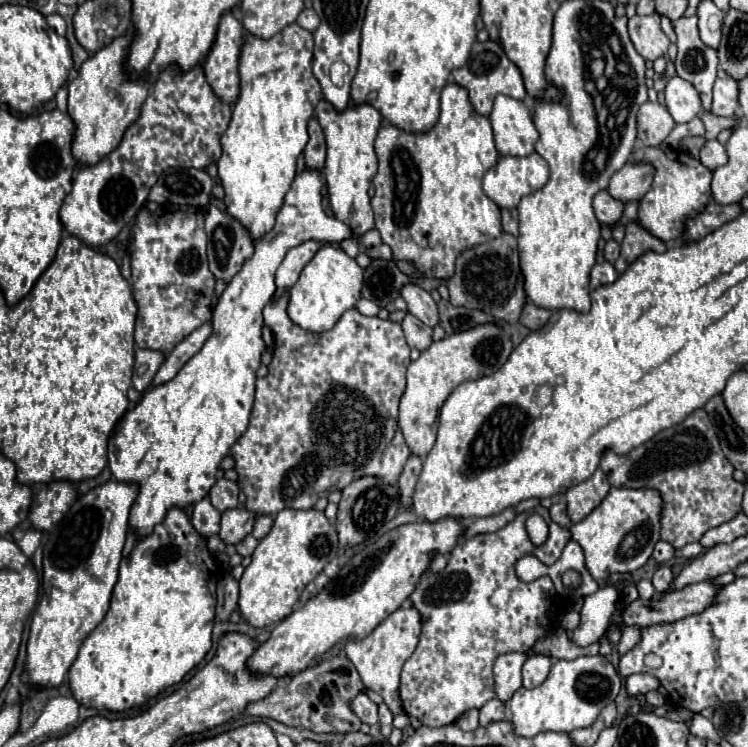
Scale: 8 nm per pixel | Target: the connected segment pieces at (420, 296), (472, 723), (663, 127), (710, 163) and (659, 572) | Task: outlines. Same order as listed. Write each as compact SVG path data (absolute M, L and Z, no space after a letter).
M406 285L402 289L402 297L408 305L410 315L418 317L428 327L438 325L438 307L436 307L436 303L434 303L434 299L430 297L428 291L424 291L418 285Z
M470 709L468 713L464 713L464 715L456 721L456 725L458 725L460 729L464 729L464 731L476 729L476 727L478 727L478 711L476 711L476 709Z
M646 101L644 105L640 105L638 115L636 115L636 127L638 127L638 139L648 145L648 147L656 147L660 145L668 133L674 127L674 119L670 117L668 109L660 103L652 103Z
M716 139L704 143L704 147L700 151L700 163L702 165L706 165L710 171L714 171L716 167L726 165L726 161L728 161L728 155L726 155L724 147Z
M660 565L660 567L656 569L654 577L652 577L652 585L654 585L654 589L656 589L658 593L662 593L662 591L666 591L666 589L670 587L672 579L674 579L672 569L670 569L668 565Z

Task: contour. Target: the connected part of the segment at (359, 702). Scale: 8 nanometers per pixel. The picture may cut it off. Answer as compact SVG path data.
M358 693L352 701L352 711L356 713L356 717L362 721L362 723L368 723L368 725L374 725L378 723L378 707L376 703L372 703L364 693Z

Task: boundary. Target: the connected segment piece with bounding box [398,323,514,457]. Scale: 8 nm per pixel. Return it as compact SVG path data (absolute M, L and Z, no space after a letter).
M486 323L462 333L448 335L442 341L432 343L426 351L420 353L416 361L408 365L408 371L406 371L408 383L400 399L398 427L414 455L424 457L432 449L436 441L436 429L438 429L438 411L444 405L446 397L452 393L452 389L456 389L456 385L464 381L492 375L510 357L512 347L514 345L504 329L500 329L498 325Z

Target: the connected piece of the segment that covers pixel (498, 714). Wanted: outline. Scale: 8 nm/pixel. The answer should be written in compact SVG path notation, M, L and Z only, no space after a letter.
M490 699L482 709L480 709L480 725L486 727L488 723L494 723L494 721L502 721L506 715L506 705L500 701L500 699Z

